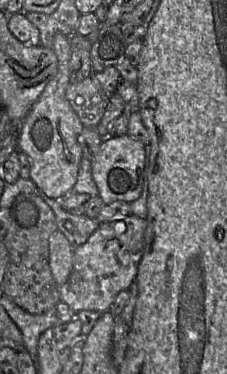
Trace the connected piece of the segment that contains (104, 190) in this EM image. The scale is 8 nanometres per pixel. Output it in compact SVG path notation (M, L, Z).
M128 134L108 136L99 146L98 152L91 160L92 177L97 185L99 197L104 204L114 201L132 203L141 194L143 186L143 170L145 167L145 144Z

